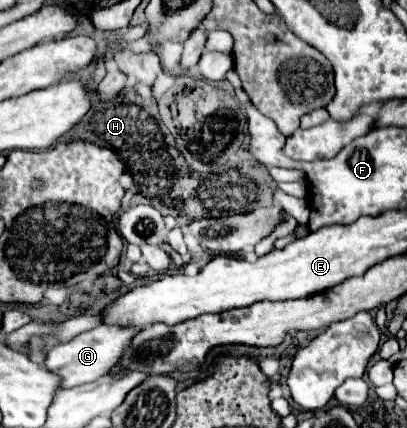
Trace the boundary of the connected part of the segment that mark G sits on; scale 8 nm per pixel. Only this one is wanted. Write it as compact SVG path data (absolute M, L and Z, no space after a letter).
M97 326L93 330L81 332L73 340L59 344L53 350L49 350L43 364L45 364L45 368L49 368L53 374L57 374L61 378L63 388L73 388L73 386L81 386L87 382L95 382L99 376L103 376L123 356L123 352L129 346L135 332L137 332L137 328L133 328L133 326L127 326L127 328Z

